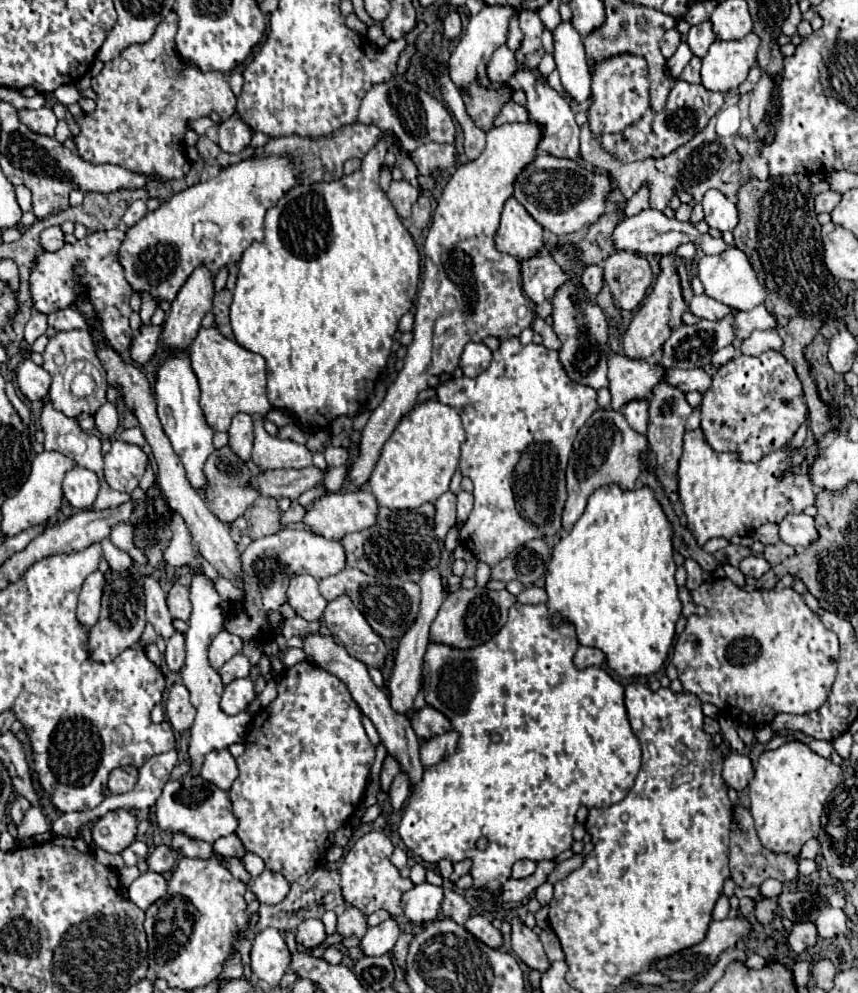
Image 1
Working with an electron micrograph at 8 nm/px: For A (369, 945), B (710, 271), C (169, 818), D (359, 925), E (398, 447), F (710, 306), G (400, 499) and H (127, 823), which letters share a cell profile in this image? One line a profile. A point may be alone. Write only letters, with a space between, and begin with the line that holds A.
A
B
C
D
E G
F
H

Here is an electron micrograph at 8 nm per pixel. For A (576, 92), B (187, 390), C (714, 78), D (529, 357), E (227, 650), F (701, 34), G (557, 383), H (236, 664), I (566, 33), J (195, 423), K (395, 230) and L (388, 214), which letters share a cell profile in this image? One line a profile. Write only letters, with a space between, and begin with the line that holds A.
A I
B J
C
D G
E
F
H
K L

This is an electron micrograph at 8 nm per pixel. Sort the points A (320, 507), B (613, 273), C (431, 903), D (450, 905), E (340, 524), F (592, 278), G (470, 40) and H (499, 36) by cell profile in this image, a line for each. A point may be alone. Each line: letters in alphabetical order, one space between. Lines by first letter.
A E
B
C
D
F
G H

